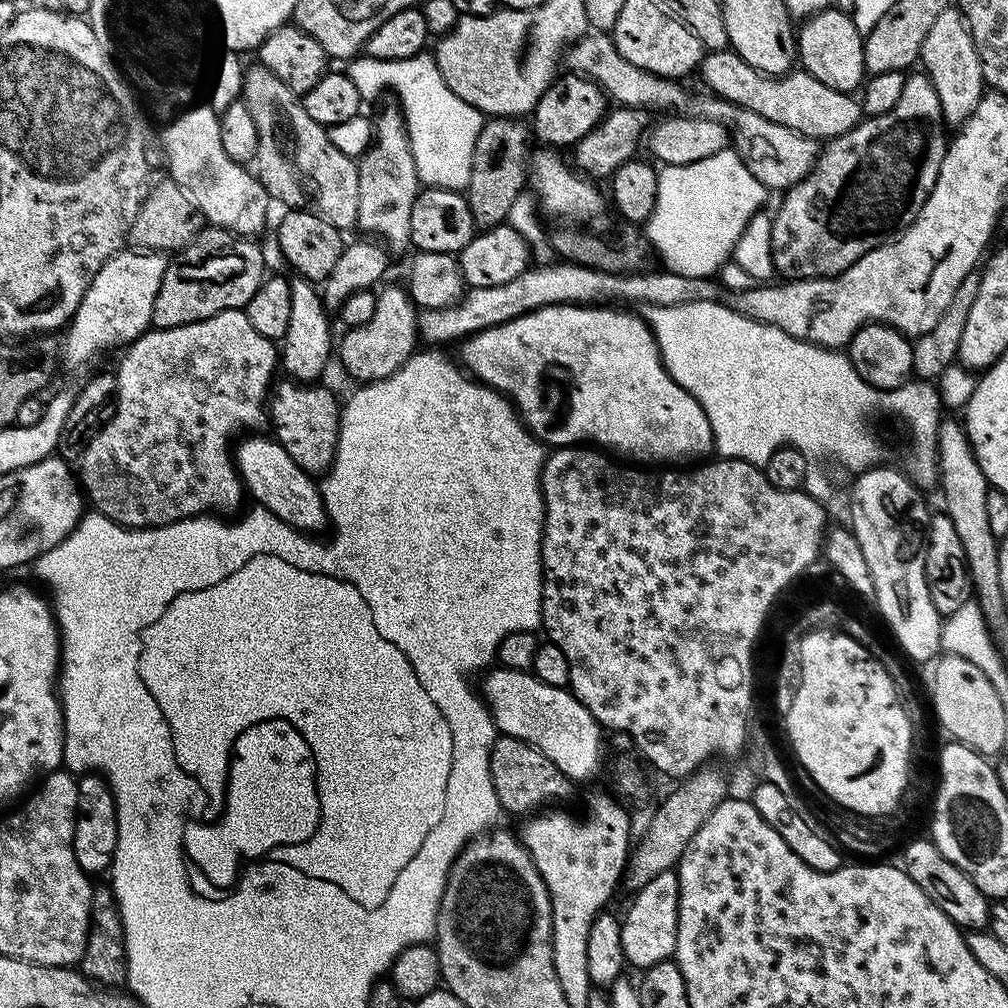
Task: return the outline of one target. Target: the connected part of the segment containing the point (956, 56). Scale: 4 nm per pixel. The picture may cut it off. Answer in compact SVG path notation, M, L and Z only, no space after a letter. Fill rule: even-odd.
M953 6L938 14L934 26L930 26L930 34L926 34L926 42L922 42L919 63L930 78L934 90L938 90L938 102L942 106L945 125L965 124L986 94L986 81L978 50L968 32L968 21L959 7Z

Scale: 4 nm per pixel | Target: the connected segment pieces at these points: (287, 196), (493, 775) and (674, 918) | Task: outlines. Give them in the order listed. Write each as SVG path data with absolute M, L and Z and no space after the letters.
M253 63L253 68L249 67L244 74L244 85L242 87L242 99L246 110L250 110L250 118L254 118L254 126L258 126L258 150L256 151L255 163L260 164L260 172L258 171L258 179L269 194L273 201L281 200L288 210L303 210L305 212L315 212L317 216L321 216L326 222L330 222L330 226L347 230L353 227L358 218L358 164L355 159L346 154L342 154L342 150L338 150L338 146L334 146L334 142L330 142L325 125L314 122L314 118L310 118L310 114L306 114L301 97L290 90L290 86L286 86L286 82L274 78L274 74L270 74L270 70L266 70L263 64Z
M497 735L488 755L488 769L490 782L494 782L494 794L498 794L498 802L505 813L536 814L572 796L573 781L562 774L546 754L513 736Z
M675 871L658 874L648 885L643 886L631 898L632 905L628 913L623 913L620 929L622 930L622 950L625 961L637 970L654 966L663 960L673 959L678 938L678 878Z

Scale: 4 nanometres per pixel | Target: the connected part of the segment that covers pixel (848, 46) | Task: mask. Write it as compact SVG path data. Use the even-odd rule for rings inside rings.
M839 8L824 9L801 24L804 25L798 28L798 60L803 71L839 92L857 91L866 76L864 36L851 15Z

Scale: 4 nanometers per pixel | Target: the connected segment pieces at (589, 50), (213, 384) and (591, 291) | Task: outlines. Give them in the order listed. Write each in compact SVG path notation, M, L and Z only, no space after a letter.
M593 31L581 36L567 49L566 64L567 67L568 64L572 67L569 69L573 73L593 80L617 105L645 110L657 108L664 112L660 114L687 113L690 116L705 116L707 120L723 124L730 130L730 144L739 154L740 161L750 170L750 174L754 174L754 178L758 178L758 182L764 184L765 189L790 189L816 167L818 144L812 137L798 134L778 122L770 122L762 118L762 114L754 114L754 110L737 108L729 100L722 100L719 96L688 96L679 79L655 76L634 66L634 62L626 62L626 58L618 54L611 35Z
M231 308L222 310L205 320L190 322L186 326L148 330L129 343L123 352L124 357L120 360L120 369L115 369L114 372L118 382L116 412L110 418L110 422L106 422L106 426L102 426L102 430L94 438L94 442L90 442L90 446L86 446L86 450L80 455L78 461L78 467L80 467L80 472L78 468L78 480L82 485L82 492L87 503L95 511L101 512L106 518L110 518L116 524L121 524L124 528L161 528L176 520L188 520L192 516L235 513L237 511L235 508L246 500L246 489L240 479L240 473L236 470L230 444L228 448L228 439L235 432L242 431L243 428L260 430L263 429L260 428L263 424L265 427L266 405L269 403L270 389L274 384L272 375L278 372L277 345L270 338L258 334L258 330L254 330L254 326L250 326L250 318L244 308Z
M555 262L545 266L532 266L527 271L518 274L513 281L504 285L486 286L485 288L471 288L465 291L456 303L441 308L426 308L418 316L418 336L425 345L440 346L436 344L448 344L451 340L463 341L473 332L481 332L487 328L493 328L524 315L525 312L533 312L536 308L544 308L548 304L583 304L591 302L602 296L613 296L616 300L633 300L639 306L652 305L654 307L682 306L686 303L694 303L701 300L715 301L720 295L720 288L715 279L703 276L702 278L686 278L682 274L674 274L667 270L647 270L636 272L632 275L620 275L618 273L604 273L602 270L586 265L572 264L569 262Z

